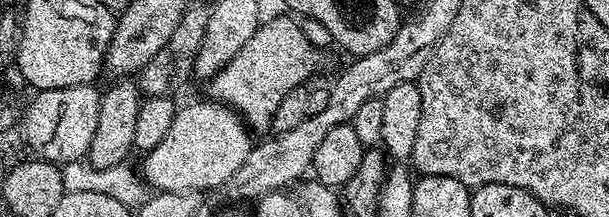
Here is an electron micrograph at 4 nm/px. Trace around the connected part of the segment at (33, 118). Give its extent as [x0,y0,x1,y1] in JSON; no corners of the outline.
[24,84,102,165]

